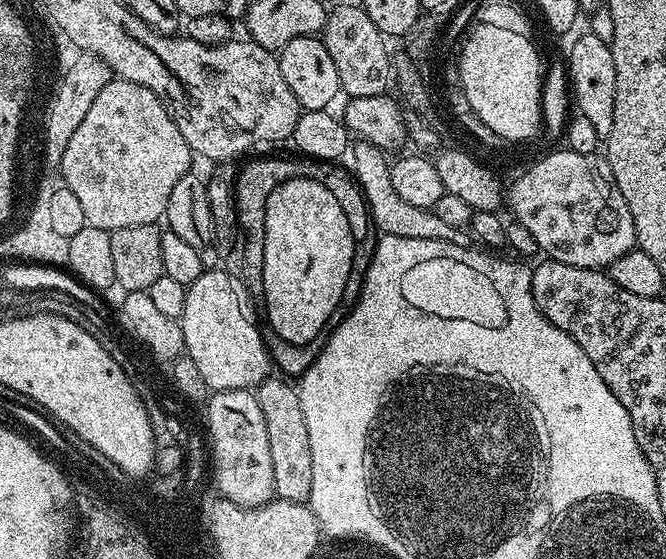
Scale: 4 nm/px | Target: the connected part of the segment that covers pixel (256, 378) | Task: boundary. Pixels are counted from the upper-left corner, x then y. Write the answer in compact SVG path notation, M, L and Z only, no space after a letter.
M206 270L196 281L187 285L186 310L180 315L180 329L184 339L184 352L192 359L199 379L207 384L209 389L217 392L238 391L240 389L255 389L263 380L270 376L270 357L260 337L257 321L244 313L240 305L240 296L236 293L236 284L224 272Z

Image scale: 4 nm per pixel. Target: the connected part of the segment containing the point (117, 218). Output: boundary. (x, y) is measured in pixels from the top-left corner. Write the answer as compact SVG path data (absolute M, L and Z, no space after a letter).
M113 78L109 84L102 86L102 90L94 98L90 110L86 110L86 118L82 118L82 122L78 122L78 130L75 130L74 134L71 135L65 153L62 154L60 174L63 187L74 190L78 203L82 205L82 214L87 227L101 228L107 232L113 232L114 230L122 230L126 226L146 226L163 221L164 211L170 202L170 193L173 192L178 178L189 175L191 168L188 167L191 166L192 160L194 161L194 154L190 150L186 138L182 138L182 130L178 130L178 126L174 126L174 118L170 118L166 106L158 98L158 94L154 94L154 90L146 90L146 86L138 86L138 82Z

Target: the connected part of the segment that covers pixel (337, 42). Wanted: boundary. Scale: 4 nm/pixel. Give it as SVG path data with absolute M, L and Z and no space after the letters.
M359 3L340 4L335 9L329 11L328 20L324 23L324 31L322 39L326 50L330 50L330 58L334 61L334 66L338 70L338 78L343 95L348 98L370 98L371 96L382 96L389 91L389 86L394 80L394 60L390 55L388 57L388 48L386 37L383 32L378 30L378 26L374 26L374 22L370 18L370 14L366 14L366 10L360 7Z

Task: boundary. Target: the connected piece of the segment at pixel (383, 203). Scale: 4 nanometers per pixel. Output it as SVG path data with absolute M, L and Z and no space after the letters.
M357 139L350 148L352 156L352 170L364 197L368 202L368 210L372 216L373 227L383 235L404 237L404 238L426 238L430 241L450 242L451 245L463 249L475 245L475 237L467 229L460 229L447 225L442 218L439 218L433 209L420 208L403 201L395 192L391 163L387 161L385 151L373 146L365 140Z

